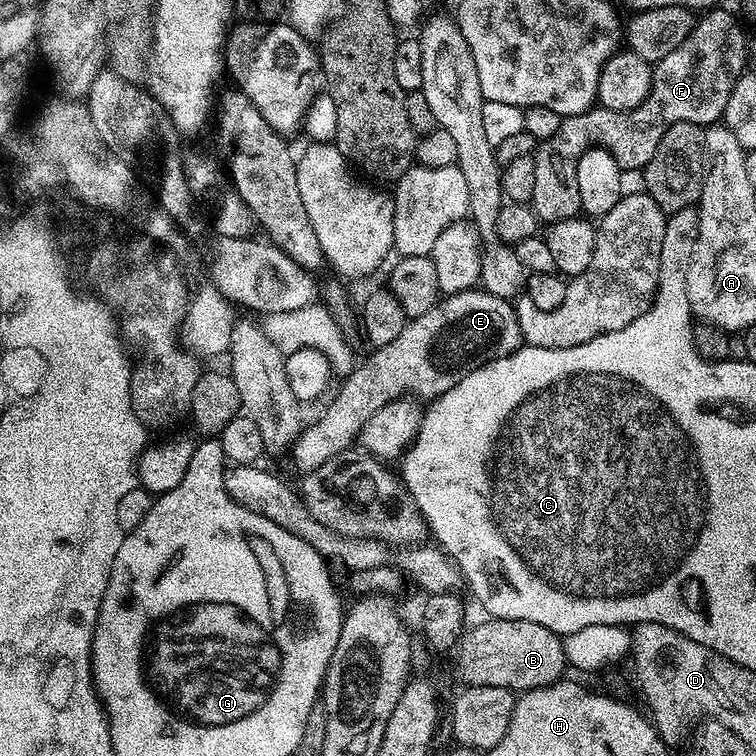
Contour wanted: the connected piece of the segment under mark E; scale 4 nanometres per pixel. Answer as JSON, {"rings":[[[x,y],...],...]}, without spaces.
{"rings":[[[485,290],[445,295],[426,314],[411,317],[394,342],[371,351],[363,363],[357,363],[353,372],[339,381],[340,389],[328,409],[296,440],[297,466],[307,474],[322,462],[348,452],[357,443],[370,414],[382,410],[390,401],[405,399],[409,394],[421,401],[435,401],[474,370],[517,352],[521,346],[520,322],[511,299],[495,297]]]}

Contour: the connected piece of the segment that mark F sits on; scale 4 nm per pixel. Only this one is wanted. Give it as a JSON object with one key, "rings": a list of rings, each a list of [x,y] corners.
{"rings":[[[723,6],[705,11],[697,19],[694,30],[686,34],[682,46],[678,46],[678,50],[670,50],[666,58],[662,58],[654,65],[652,89],[642,106],[629,112],[615,112],[593,106],[589,112],[563,117],[558,130],[554,130],[550,138],[537,143],[534,153],[536,157],[534,194],[530,201],[531,208],[536,211],[537,221],[544,223],[545,220],[545,225],[551,226],[581,215],[578,198],[578,158],[582,158],[582,154],[586,154],[591,148],[606,149],[620,163],[621,169],[639,168],[642,170],[648,165],[650,158],[654,158],[654,150],[658,150],[658,142],[662,142],[662,134],[666,134],[666,130],[670,130],[674,122],[694,122],[701,126],[712,126],[723,117],[726,102],[730,102],[730,94],[737,80],[745,75],[744,63],[748,60],[748,40],[744,37],[743,28],[745,25],[739,19],[737,20]]]}

